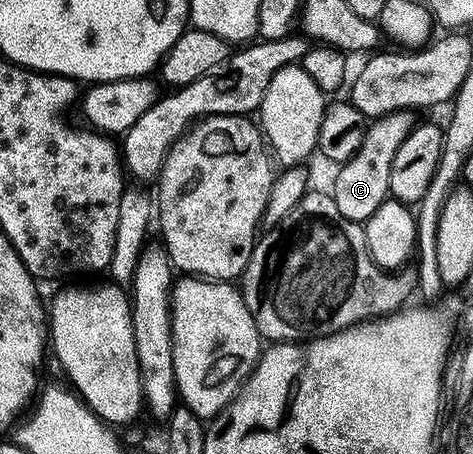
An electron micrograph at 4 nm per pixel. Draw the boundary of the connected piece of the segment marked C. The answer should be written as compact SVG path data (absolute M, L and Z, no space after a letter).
M403 110L374 119L366 127L364 142L355 157L338 167L339 175L335 178L333 197L345 220L366 224L373 212L377 212L377 208L381 208L381 204L385 204L391 198L393 160L397 160L401 144L405 144L405 140L409 140L409 136L414 132L417 125L415 118L414 113Z

